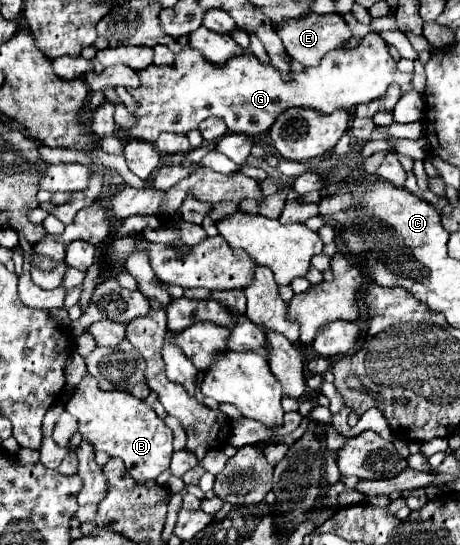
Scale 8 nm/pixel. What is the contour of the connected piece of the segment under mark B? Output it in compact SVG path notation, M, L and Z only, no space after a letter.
M87 374L77 386L71 400L67 400L65 410L79 420L79 434L83 436L83 440L91 442L95 450L103 450L109 456L121 458L127 466L127 472L137 482L155 480L169 468L173 454L173 432L143 400L133 398L123 390L99 390L95 378Z

